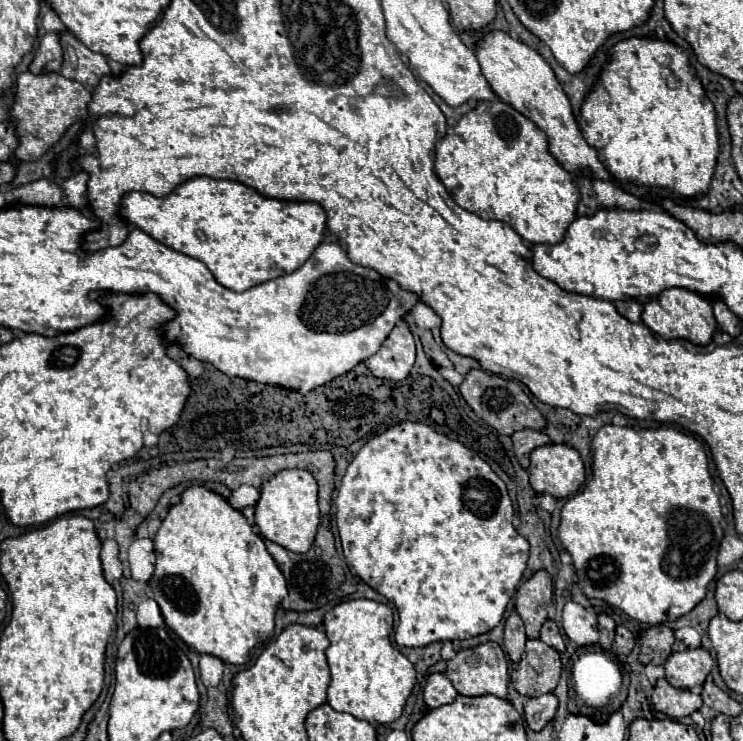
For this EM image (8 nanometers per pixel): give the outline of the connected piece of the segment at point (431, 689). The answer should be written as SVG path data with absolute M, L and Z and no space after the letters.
M431 674L425 684L425 704L433 710L451 704L457 698L457 690L445 674Z

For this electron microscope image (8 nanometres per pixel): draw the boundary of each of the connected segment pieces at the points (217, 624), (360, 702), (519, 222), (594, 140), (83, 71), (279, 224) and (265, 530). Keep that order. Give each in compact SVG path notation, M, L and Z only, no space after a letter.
M191 486L161 522L153 544L157 564L149 588L161 608L165 624L199 654L217 656L225 664L247 664L249 650L261 640L273 636L275 612L287 596L287 582L273 556L267 552L263 538L255 534L245 516L231 508L219 494L209 492L203 486Z
M347 600L325 614L323 628L331 642L327 648L331 668L331 684L327 690L329 706L371 724L389 724L397 720L413 692L415 668L389 640L393 610L373 600Z
M501 100L479 102L477 108L467 112L457 122L457 126L435 146L435 174L461 208L485 220L507 222L529 244L561 242L569 224L575 220L579 190L573 182L573 176L549 152L547 134L513 106Z
M653 38L621 40L611 50L611 60L603 68L595 90L581 106L579 126L587 144L597 150L599 160L617 182L661 188L683 198L707 194L719 154L715 108L689 64L687 52L679 46Z
M71 32L61 34L61 46L65 60L61 66L61 76L77 80L87 88L95 88L103 76L111 76L111 68L103 54L91 52L83 42L79 42Z
M209 176L191 178L177 186L165 198L155 198L143 192L127 192L119 204L119 218L123 218L131 226L141 228L157 242L175 248L181 254L201 260L211 270L215 280L233 292L249 290L261 282L297 270L321 244L327 220L323 208L315 202L285 202L263 198L253 188L241 182L215 180Z
M283 470L261 486L261 498L255 504L255 524L267 540L291 552L305 554L315 540L320 517L317 482L307 470Z

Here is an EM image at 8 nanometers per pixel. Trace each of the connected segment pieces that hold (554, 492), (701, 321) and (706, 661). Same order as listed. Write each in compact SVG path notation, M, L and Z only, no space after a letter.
M547 444L531 452L529 478L535 494L567 498L585 482L585 468L575 448L565 444Z
M669 288L663 290L659 296L651 298L643 306L643 324L649 326L655 334L659 334L665 340L689 340L691 344L697 346L709 344L715 332L719 330L709 298L685 288Z
M705 648L675 652L665 662L665 678L675 688L691 690L701 686L713 668L713 658Z

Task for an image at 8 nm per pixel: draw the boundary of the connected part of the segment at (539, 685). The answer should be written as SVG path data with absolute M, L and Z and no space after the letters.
M529 640L521 662L515 666L511 680L521 696L537 698L553 692L561 676L559 652L541 640Z

